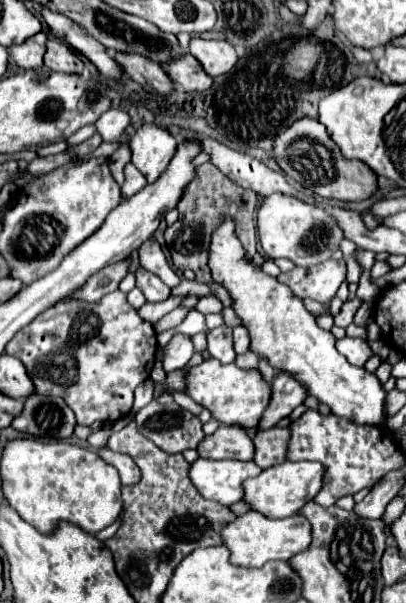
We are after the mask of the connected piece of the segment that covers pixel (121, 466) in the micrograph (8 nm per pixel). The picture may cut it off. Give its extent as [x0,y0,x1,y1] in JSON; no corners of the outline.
[100,447,140,485]

